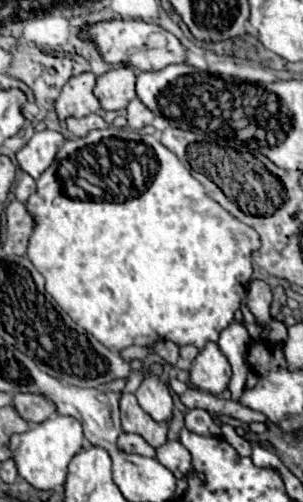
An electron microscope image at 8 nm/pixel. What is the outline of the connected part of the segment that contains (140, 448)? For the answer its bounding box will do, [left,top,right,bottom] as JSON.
[116,432,156,456]

